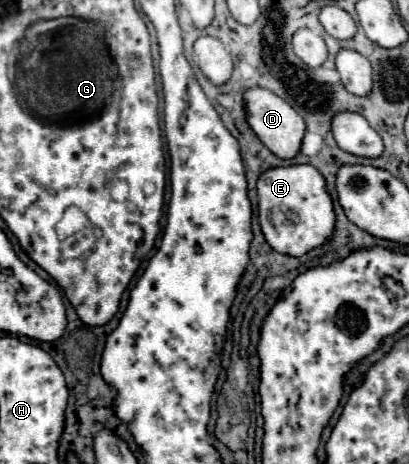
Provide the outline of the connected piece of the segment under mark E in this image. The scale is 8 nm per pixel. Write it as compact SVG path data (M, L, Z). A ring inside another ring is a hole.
M291 164L265 170L257 180L259 196L259 226L267 244L289 256L303 256L319 248L333 232L335 212L331 196L325 190L325 178L311 164ZM291 214L295 214L291 218Z

